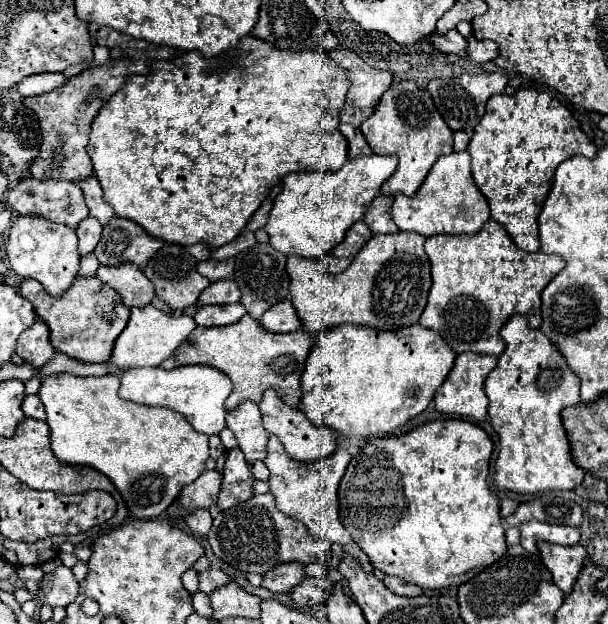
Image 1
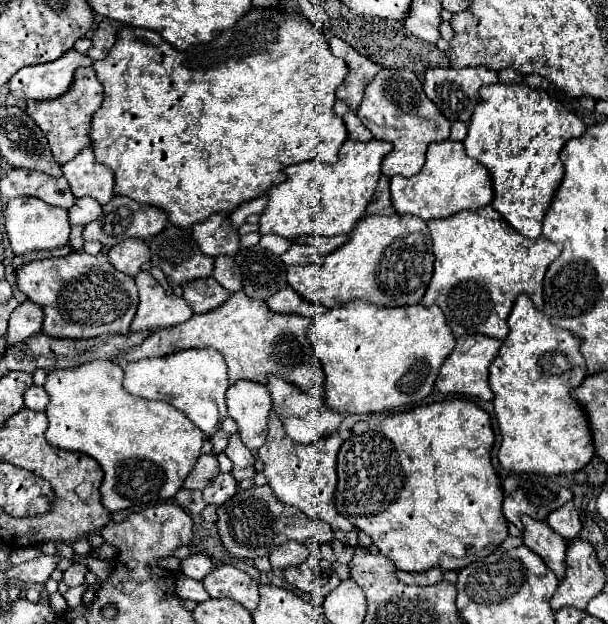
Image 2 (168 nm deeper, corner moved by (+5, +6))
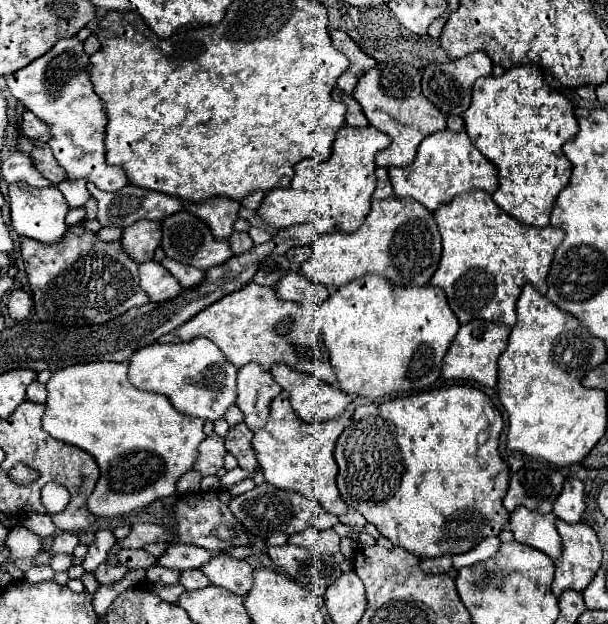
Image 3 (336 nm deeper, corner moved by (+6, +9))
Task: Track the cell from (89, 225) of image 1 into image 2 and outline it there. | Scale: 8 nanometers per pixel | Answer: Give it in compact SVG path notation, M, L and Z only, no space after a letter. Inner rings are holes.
M78 197L74 205L68 209L68 213L70 213L70 225L88 225L90 221L100 217L102 207L98 205L98 201L90 197Z

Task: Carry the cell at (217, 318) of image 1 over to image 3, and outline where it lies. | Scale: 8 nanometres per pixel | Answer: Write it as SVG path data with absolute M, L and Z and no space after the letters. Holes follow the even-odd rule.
M165 258L161 262L177 280L183 288L195 288L197 284L201 284L205 280L205 272L193 268L193 266L185 266L185 264L179 264L179 262L173 262L169 258Z

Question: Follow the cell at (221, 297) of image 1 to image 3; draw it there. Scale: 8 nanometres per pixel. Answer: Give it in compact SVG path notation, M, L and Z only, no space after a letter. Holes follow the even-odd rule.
M233 232L229 238L229 248L233 250L233 254L245 254L253 248L253 240L249 238L247 232Z

